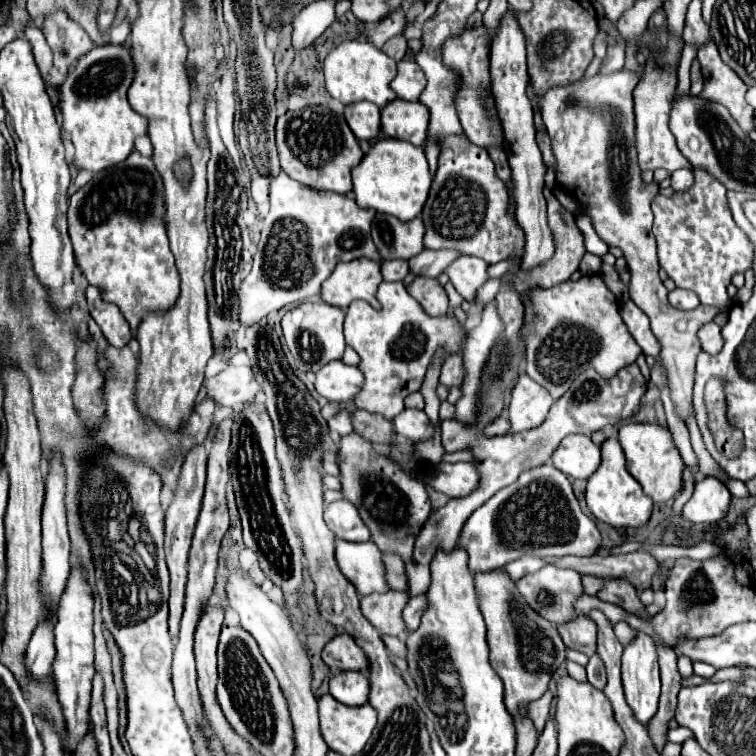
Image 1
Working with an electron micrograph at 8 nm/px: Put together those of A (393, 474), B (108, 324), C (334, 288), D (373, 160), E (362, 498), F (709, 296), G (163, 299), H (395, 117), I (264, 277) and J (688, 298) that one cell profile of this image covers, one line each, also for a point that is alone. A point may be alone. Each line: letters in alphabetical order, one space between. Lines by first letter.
A E
B
C
D
F
G
H
I
J

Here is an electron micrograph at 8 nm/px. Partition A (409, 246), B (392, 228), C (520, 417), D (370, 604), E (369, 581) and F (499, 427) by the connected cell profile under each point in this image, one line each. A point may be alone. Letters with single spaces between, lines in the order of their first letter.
A B
C
D
E
F

